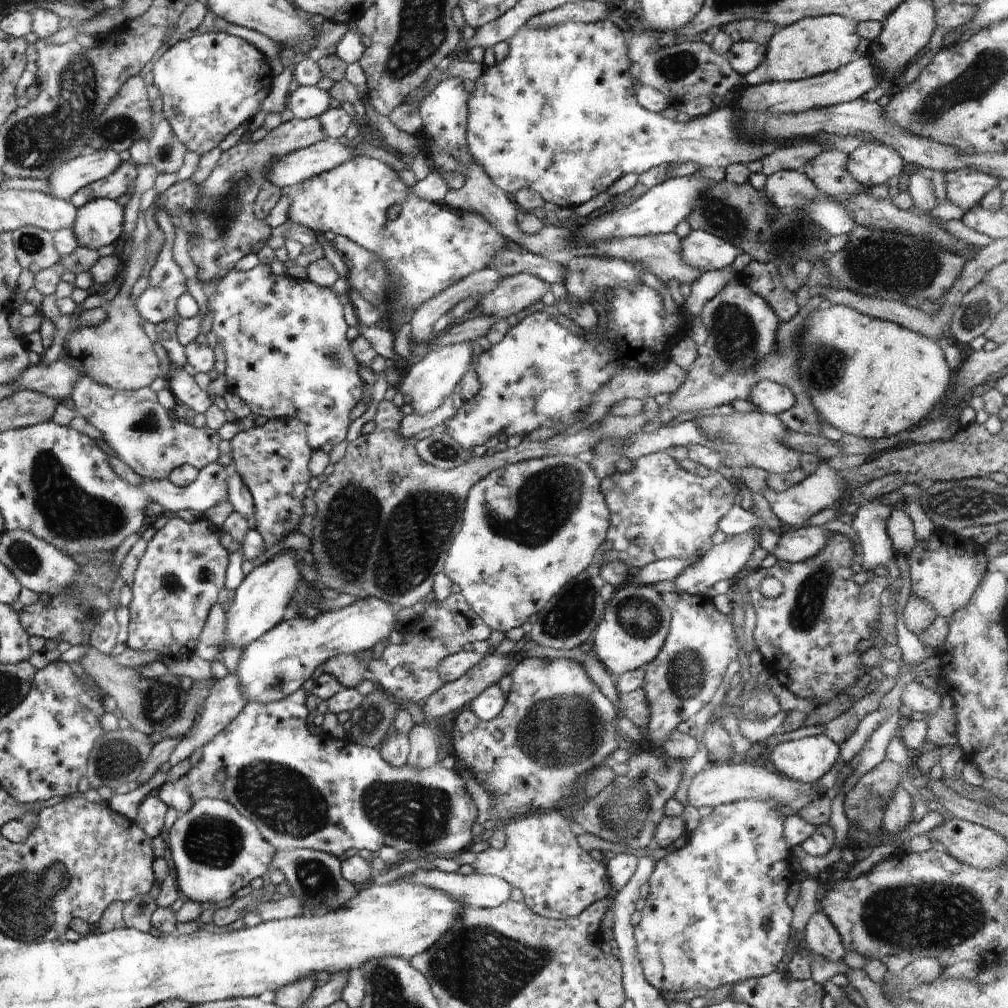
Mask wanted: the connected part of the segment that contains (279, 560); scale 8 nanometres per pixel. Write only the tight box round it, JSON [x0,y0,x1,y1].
[221,552,303,650]

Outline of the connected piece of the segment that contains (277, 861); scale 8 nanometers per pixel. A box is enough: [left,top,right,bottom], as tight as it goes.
[270,848,360,914]

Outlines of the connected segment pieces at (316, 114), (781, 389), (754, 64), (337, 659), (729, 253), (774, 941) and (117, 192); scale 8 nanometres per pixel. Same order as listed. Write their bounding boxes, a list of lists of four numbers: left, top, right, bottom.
[[287,86,332,120],[748,380,796,415],[727,41,767,76],[321,653,373,688],[682,230,740,273],[633,800,794,993],[69,161,138,208]]

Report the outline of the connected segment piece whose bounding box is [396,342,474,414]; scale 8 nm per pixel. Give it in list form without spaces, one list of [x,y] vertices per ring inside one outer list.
[[[470,342],[450,344],[444,348],[430,348],[422,360],[414,362],[410,370],[403,373],[396,389],[410,396],[411,406],[416,414],[428,414],[454,393],[454,388],[460,384],[473,360],[473,346]]]

